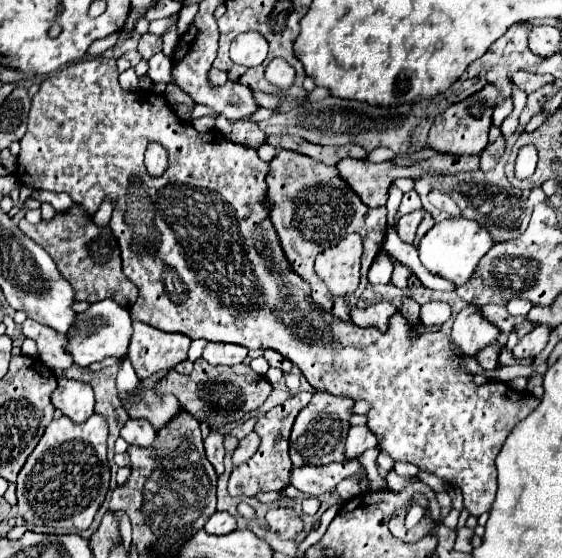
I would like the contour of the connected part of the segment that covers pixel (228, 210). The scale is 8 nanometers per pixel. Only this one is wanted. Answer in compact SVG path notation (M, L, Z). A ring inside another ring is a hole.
M95 57L95 59L87 59L87 61L77 61L57 73L53 73L51 77L47 77L39 91L35 93L33 101L31 101L31 111L29 111L29 119L27 119L27 133L21 139L21 153L17 157L17 175L19 181L31 189L47 189L47 191L57 191L57 193L67 193L75 203L81 203L89 215L95 215L95 211L99 209L101 199L107 195L115 209L111 215L111 229L119 241L121 247L121 259L123 259L123 273L137 285L139 289L139 297L135 301L135 305L129 309L131 311L131 319L133 321L141 321L147 323L151 327L157 327L161 331L169 331L169 333L185 333L191 339L207 339L207 341L221 341L221 343L237 343L243 345L247 349L275 349L279 351L283 357L287 357L289 361L293 361L303 375L307 377L307 381L315 387L315 389L327 389L333 395L347 395L353 399L365 399L371 403L371 411L369 411L369 429L377 435L379 439L379 449L385 451L389 457L393 457L395 461L409 461L413 465L417 465L421 471L433 473L441 479L445 479L449 485L459 487L463 491L463 499L465 499L465 509L471 515L481 515L485 511L491 509L495 493L497 493L497 467L495 467L495 457L499 455L509 431L523 421L537 405L539 399L537 397L529 397L529 393L519 393L515 389L511 389L507 383L487 383L485 387L477 387L469 375L465 371L451 371L451 363L447 363L447 359L451 359L453 349L449 339L437 331L437 333L423 333L417 337L411 337L411 325L407 323L407 319L397 313L389 319L389 327L387 331L379 331L377 327L367 327L361 329L353 323L343 323L341 319L335 319L331 315L327 315L327 311L315 307L315 303L311 301L311 293L307 283L303 283L293 271L291 267L287 267L287 259L283 255L283 249L279 247L279 239L275 235L275 229L269 221L269 213L263 207L263 197L267 191L265 185L265 175L267 175L267 167L269 163L261 161L257 151L253 147L245 147L233 141L227 141L221 133L213 131L213 133L197 133L193 129L191 123L181 121L173 109L167 105L165 99L157 97L153 91L125 91L119 87L117 81L117 65L115 65L115 57ZM149 141L157 141L161 143L167 153L169 153L169 167L161 177L151 177L145 171L143 165L143 153Z

